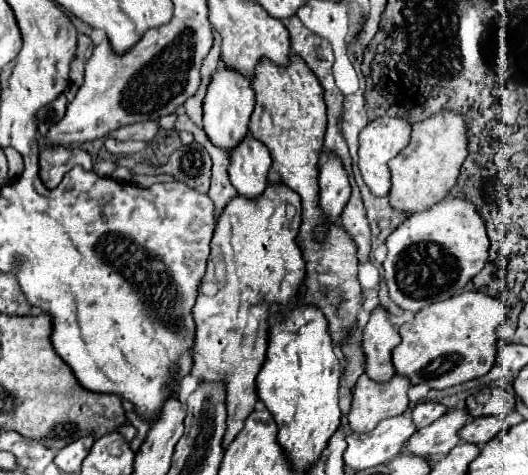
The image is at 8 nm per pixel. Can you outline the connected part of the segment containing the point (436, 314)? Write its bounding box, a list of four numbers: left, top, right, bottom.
[392,292,506,390]

